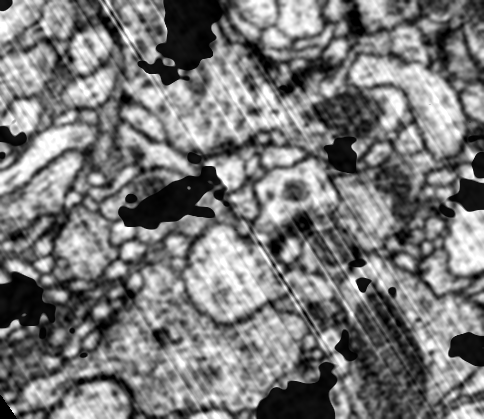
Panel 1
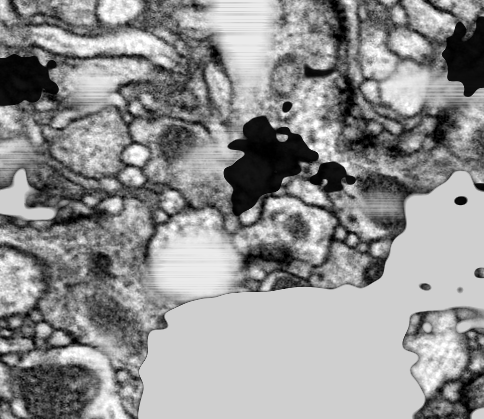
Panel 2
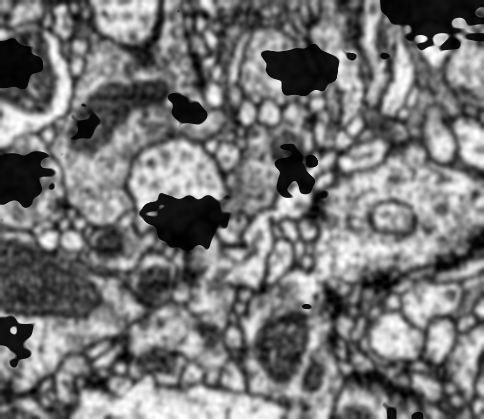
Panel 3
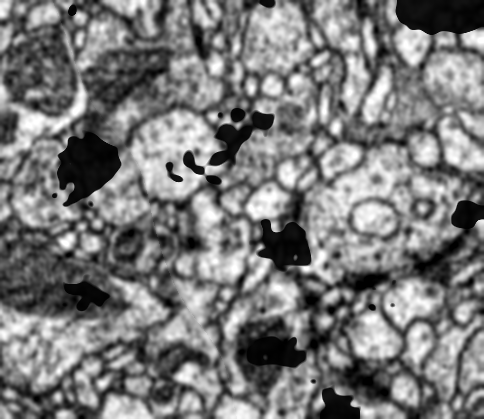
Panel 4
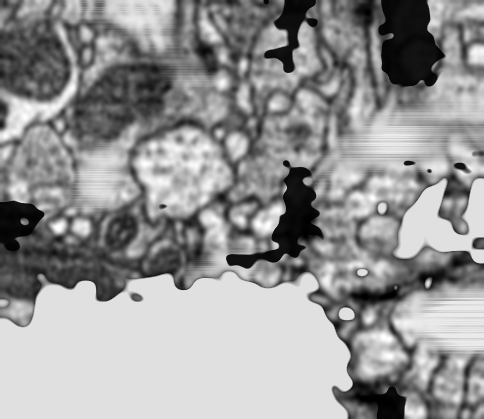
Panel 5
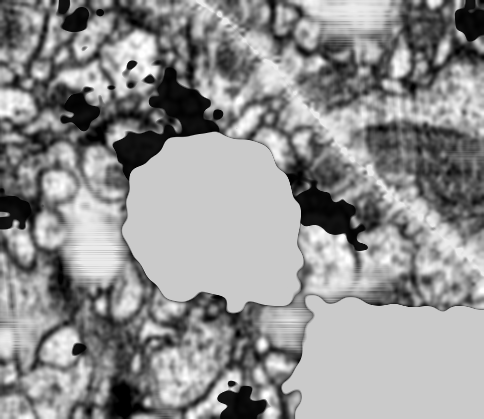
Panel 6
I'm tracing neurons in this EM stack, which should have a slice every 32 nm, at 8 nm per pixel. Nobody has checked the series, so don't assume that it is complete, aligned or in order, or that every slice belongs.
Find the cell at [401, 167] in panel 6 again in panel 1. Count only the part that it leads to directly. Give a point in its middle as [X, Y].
[410, 347]

